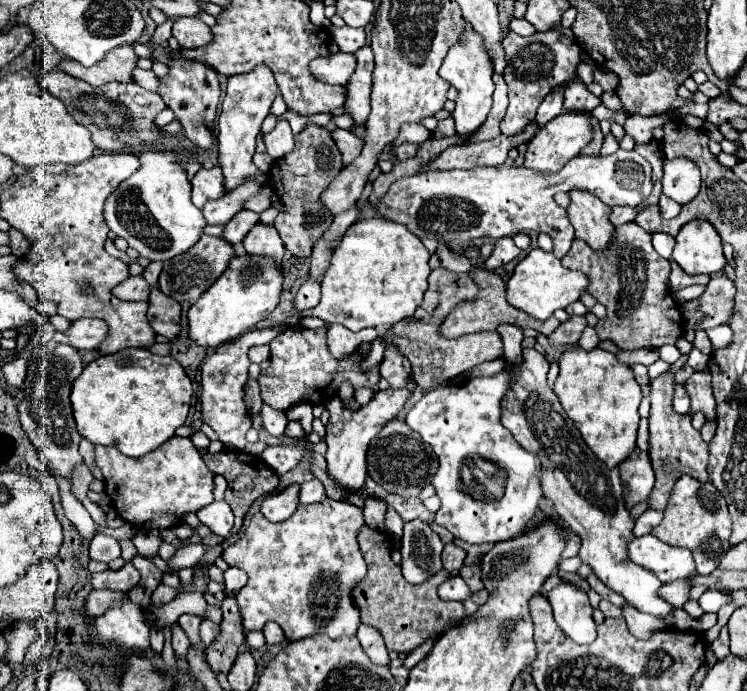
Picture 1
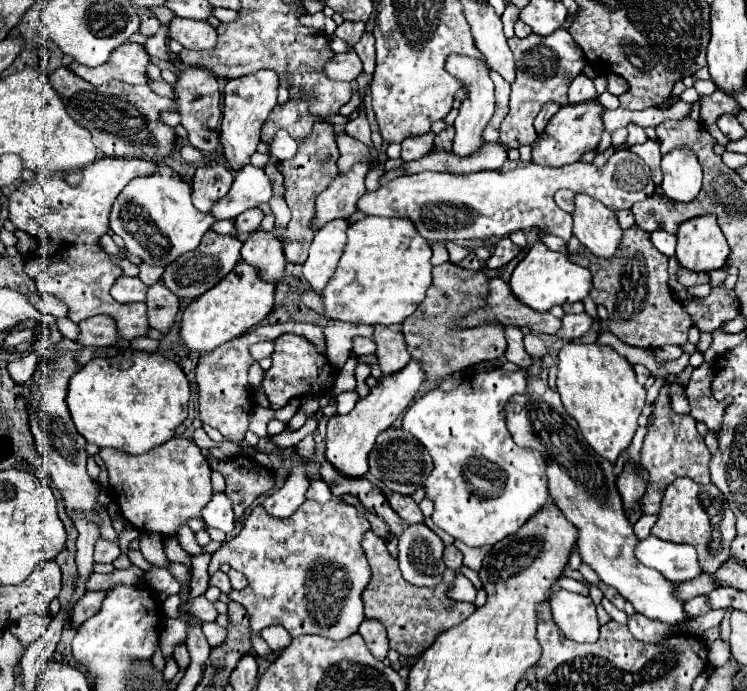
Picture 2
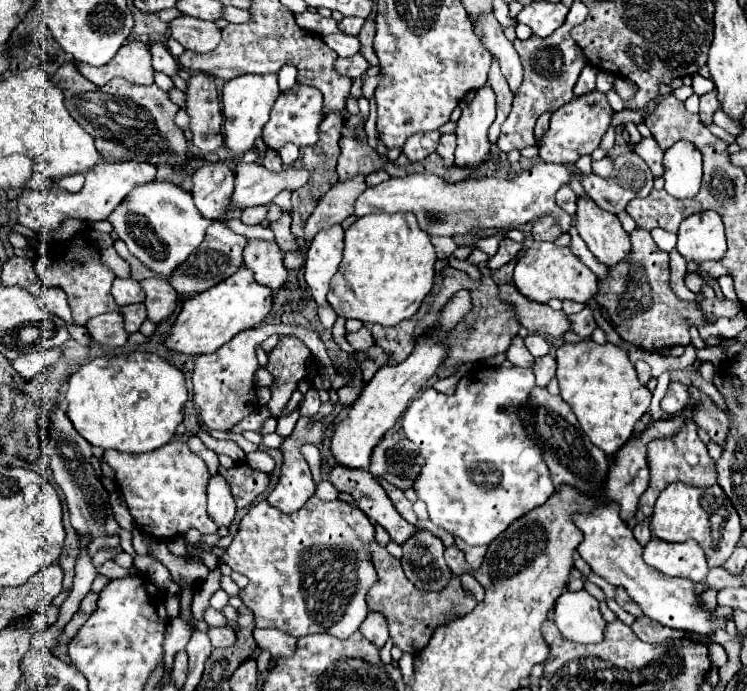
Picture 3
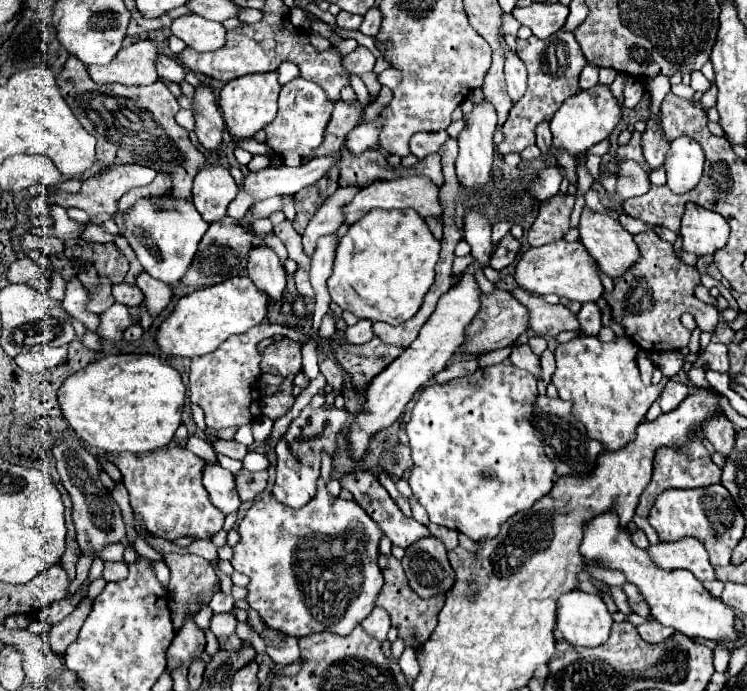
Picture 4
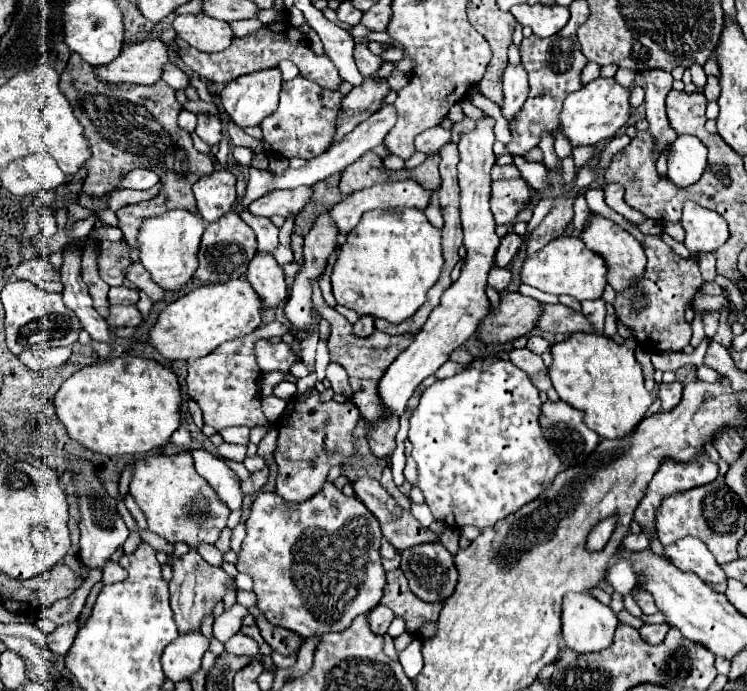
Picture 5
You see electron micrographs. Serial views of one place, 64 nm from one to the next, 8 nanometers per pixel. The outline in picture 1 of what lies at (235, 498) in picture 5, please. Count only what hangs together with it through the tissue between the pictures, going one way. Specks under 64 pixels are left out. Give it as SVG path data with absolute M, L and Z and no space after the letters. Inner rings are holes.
M214 500L212 504L208 504L200 512L196 512L196 516L200 518L200 522L204 526L208 526L212 532L223 538L230 533L232 524L234 524L234 516L232 516L232 510L226 504L226 500Z

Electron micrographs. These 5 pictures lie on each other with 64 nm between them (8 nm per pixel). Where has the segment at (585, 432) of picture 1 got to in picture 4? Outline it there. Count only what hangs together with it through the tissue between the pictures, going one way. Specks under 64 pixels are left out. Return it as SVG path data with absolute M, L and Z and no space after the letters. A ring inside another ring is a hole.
M576 336L556 348L556 372L552 384L558 388L562 400L572 402L572 412L588 428L588 434L604 444L608 450L620 450L636 434L636 426L644 420L652 402L669 381L663 376L657 386L644 386L636 364L640 348L626 336L614 342L602 342L598 336Z

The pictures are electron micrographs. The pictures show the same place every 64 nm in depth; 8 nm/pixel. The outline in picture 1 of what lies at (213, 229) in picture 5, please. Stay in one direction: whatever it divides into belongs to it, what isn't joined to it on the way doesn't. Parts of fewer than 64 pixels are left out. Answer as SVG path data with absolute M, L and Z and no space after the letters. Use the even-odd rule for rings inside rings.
M204 234L200 238L200 242L196 246L192 246L188 252L176 256L174 260L164 262L158 288L164 294L168 294L174 300L178 300L178 302L186 300L186 302L192 304L224 274L224 270L228 268L232 256L236 256L236 250L234 250L232 244L224 244L224 240L220 240L220 236L208 236L208 234Z

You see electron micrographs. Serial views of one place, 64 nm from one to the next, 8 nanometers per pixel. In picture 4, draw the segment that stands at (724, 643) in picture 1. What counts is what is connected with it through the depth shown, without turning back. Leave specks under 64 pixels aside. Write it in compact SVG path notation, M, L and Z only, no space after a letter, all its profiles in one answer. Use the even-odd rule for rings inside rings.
M714 648L714 668L716 672L726 672L728 670L728 660L730 660L730 652L722 650L722 648Z

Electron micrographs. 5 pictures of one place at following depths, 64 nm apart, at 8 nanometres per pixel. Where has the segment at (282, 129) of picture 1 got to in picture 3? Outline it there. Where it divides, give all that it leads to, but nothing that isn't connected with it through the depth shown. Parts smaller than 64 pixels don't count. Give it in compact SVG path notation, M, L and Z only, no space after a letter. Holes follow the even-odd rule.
M286 144L284 148L278 150L278 154L280 154L284 166L292 166L298 160L298 148L294 144Z

